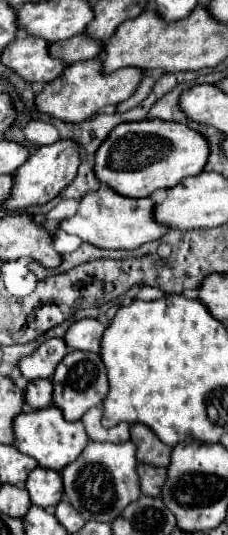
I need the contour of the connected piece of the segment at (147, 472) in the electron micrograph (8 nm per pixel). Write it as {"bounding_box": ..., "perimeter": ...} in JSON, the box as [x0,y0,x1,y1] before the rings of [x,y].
{"bounding_box":[137,464,165,496],"perimeter":[[[139,464],[137,474],[139,474],[139,484],[141,484],[141,494],[145,496],[161,494],[161,486],[165,482],[165,468],[153,468],[153,466]]]}

